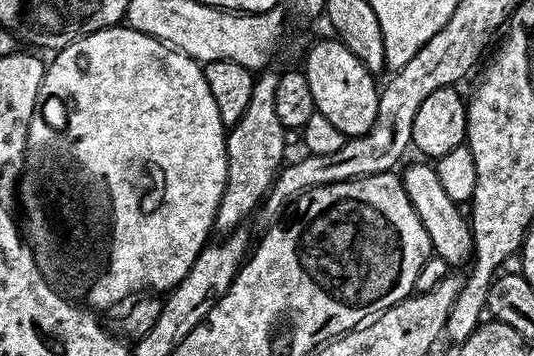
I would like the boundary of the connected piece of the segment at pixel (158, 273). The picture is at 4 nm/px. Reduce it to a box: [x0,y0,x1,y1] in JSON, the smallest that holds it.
[41,25,227,305]

